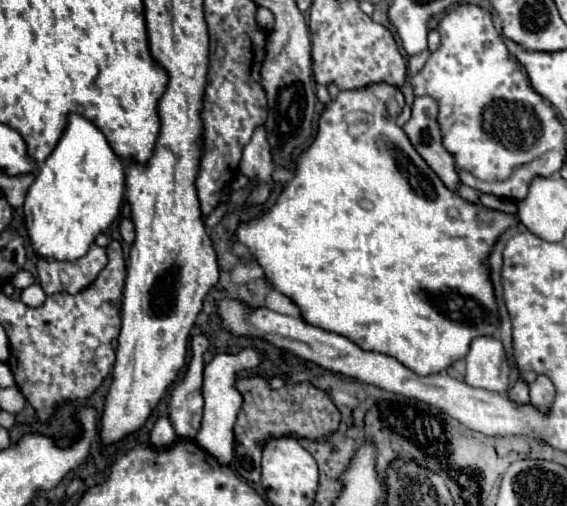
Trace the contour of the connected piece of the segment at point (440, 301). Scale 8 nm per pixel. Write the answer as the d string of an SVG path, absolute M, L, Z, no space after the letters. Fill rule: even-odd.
M370 83L362 89L352 91L340 91L338 97L324 105L320 119L318 119L318 133L312 141L312 145L302 151L296 159L296 171L294 177L284 185L282 193L278 195L276 203L260 217L254 217L250 221L242 221L234 233L234 241L242 243L250 255L258 261L258 265L264 269L264 275L268 283L292 299L296 307L302 313L302 319L308 321L314 327L340 333L348 337L352 343L356 343L364 351L378 351L386 353L394 359L398 359L402 365L406 365L410 371L416 371L418 375L432 375L446 367L450 367L456 359L462 359L468 351L470 339L478 335L494 335L494 327L498 327L498 307L494 301L494 289L492 281L488 277L488 269L484 267L486 257L490 255L494 241L516 223L514 215L506 215L494 209L480 209L480 219L484 221L478 225L474 221L474 207L466 203L462 197L452 193L440 179L430 171L430 167L424 163L424 159L416 153L406 133L396 125L396 117L404 109L404 95L398 87L388 83ZM456 209L456 217L450 217L448 211Z

